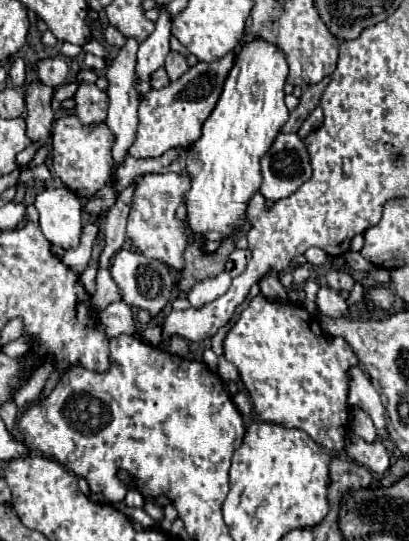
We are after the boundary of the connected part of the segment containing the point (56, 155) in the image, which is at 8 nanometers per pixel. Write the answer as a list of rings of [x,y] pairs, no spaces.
[[[76,115],[60,117],[52,127],[52,149],[50,149],[52,171],[78,197],[84,197],[84,199],[92,197],[98,189],[102,189],[106,185],[106,181],[112,175],[112,169],[114,169],[114,157],[112,157],[114,139],[116,137],[108,129],[106,123],[82,125]]]

